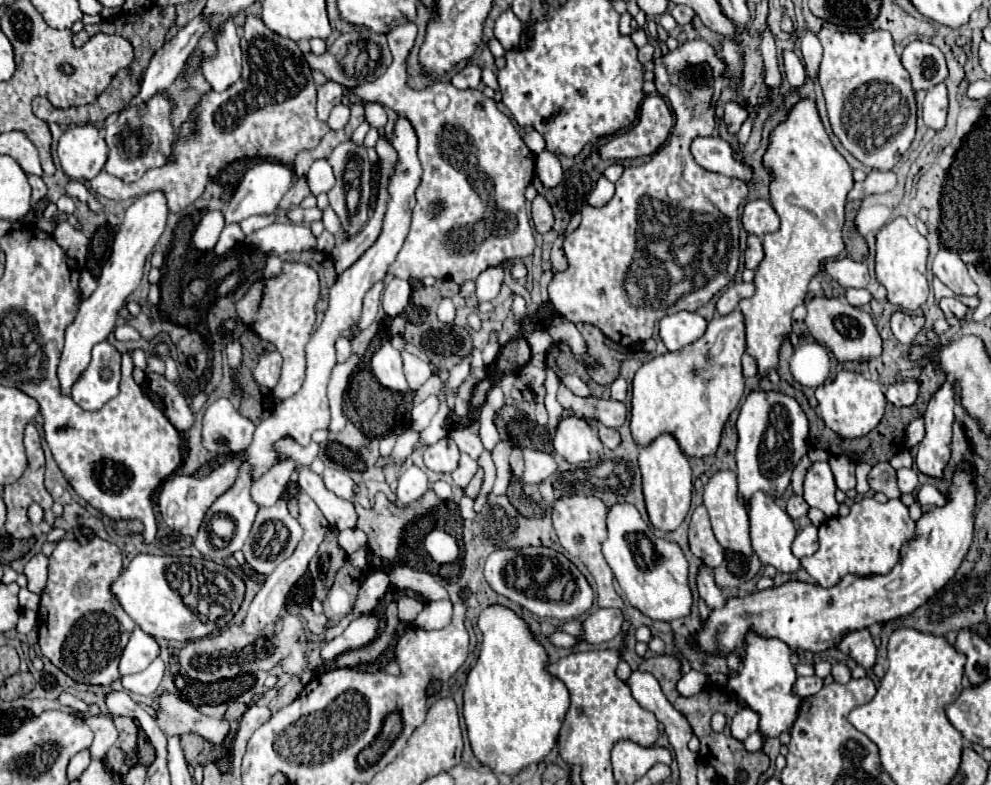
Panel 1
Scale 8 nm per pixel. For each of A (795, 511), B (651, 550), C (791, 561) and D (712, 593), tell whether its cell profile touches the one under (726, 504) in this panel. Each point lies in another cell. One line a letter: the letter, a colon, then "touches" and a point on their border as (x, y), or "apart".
A: apart
B: apart
C: touches (749, 528)
D: apart

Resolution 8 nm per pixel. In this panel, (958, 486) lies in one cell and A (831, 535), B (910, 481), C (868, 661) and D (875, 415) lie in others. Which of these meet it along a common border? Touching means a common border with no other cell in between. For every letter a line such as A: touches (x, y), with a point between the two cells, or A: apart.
A: touches (871, 574)
B: apart
C: touches (848, 633)
D: apart

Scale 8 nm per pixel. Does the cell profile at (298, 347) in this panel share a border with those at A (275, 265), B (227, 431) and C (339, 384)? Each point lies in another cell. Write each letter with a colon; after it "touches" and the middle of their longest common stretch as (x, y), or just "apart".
A: touches (278, 275)
B: apart
C: apart

